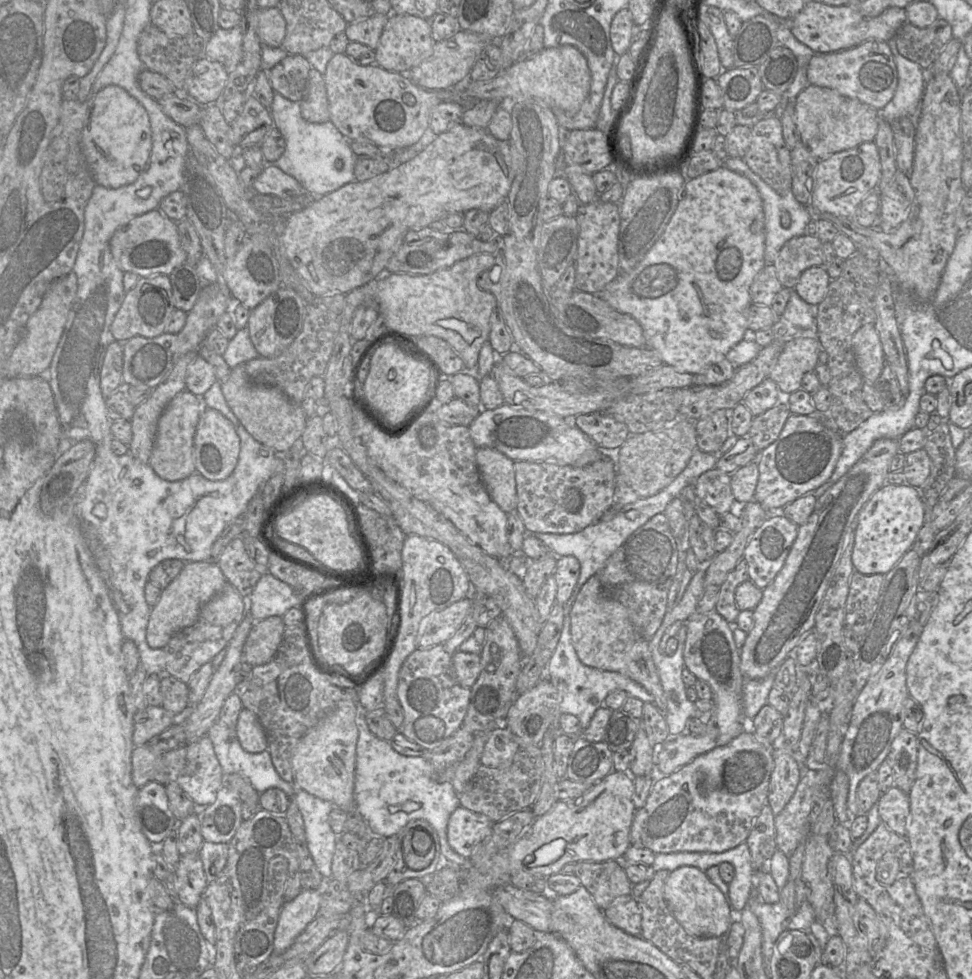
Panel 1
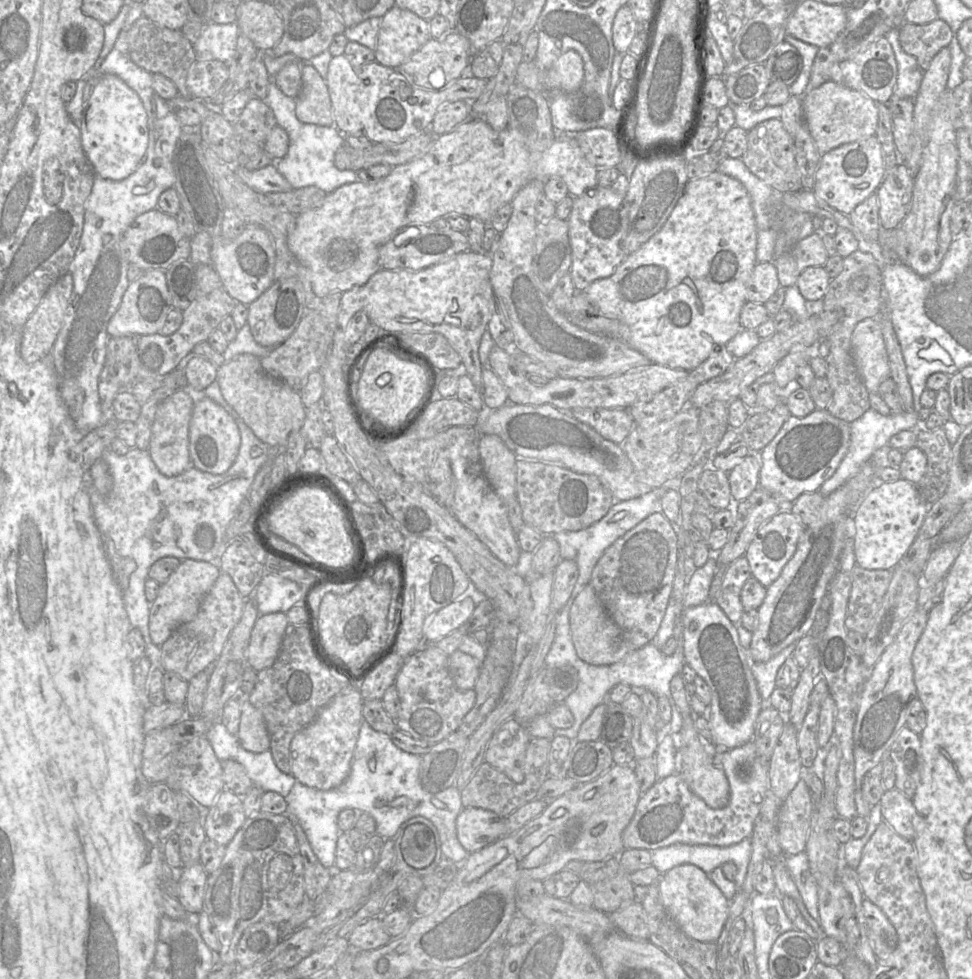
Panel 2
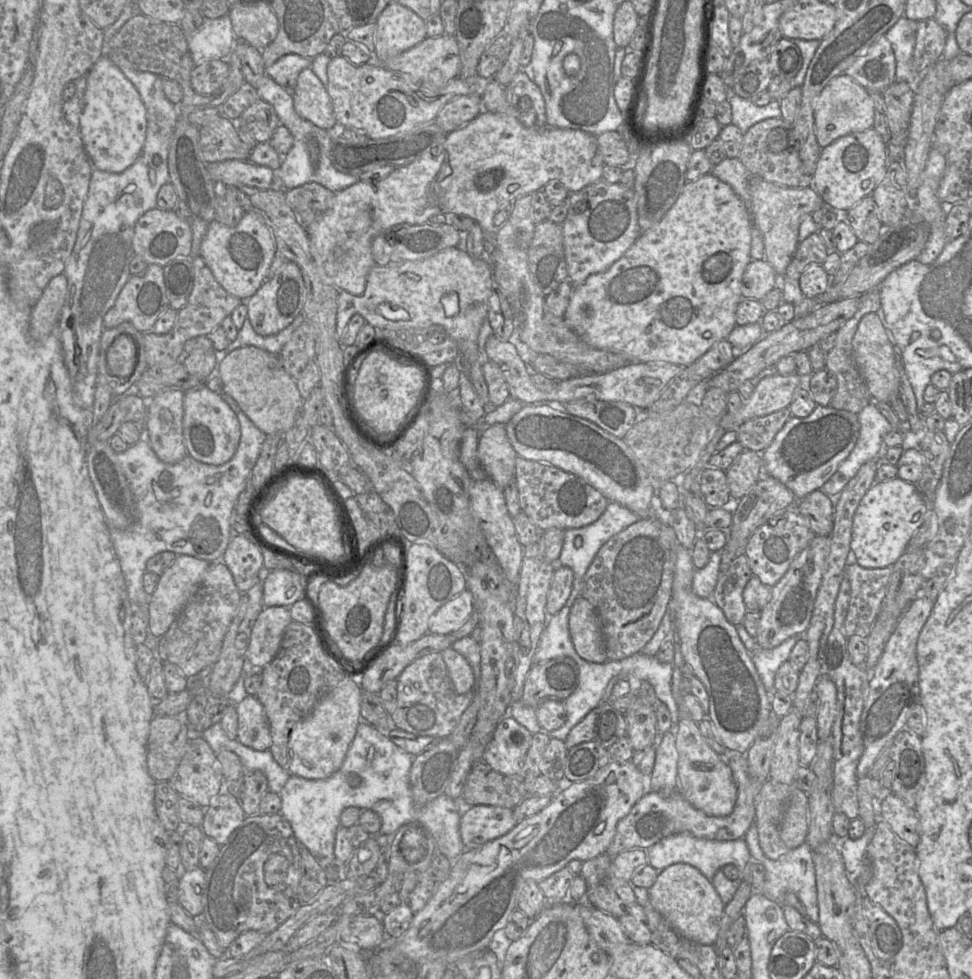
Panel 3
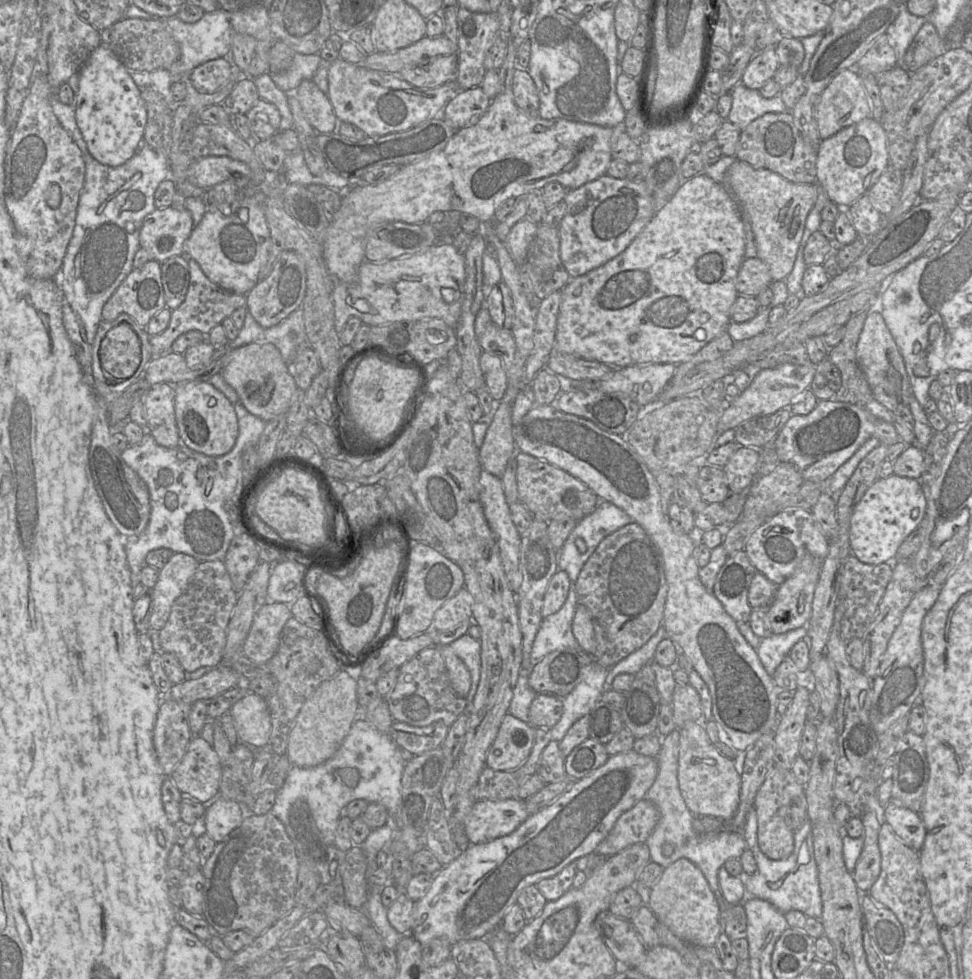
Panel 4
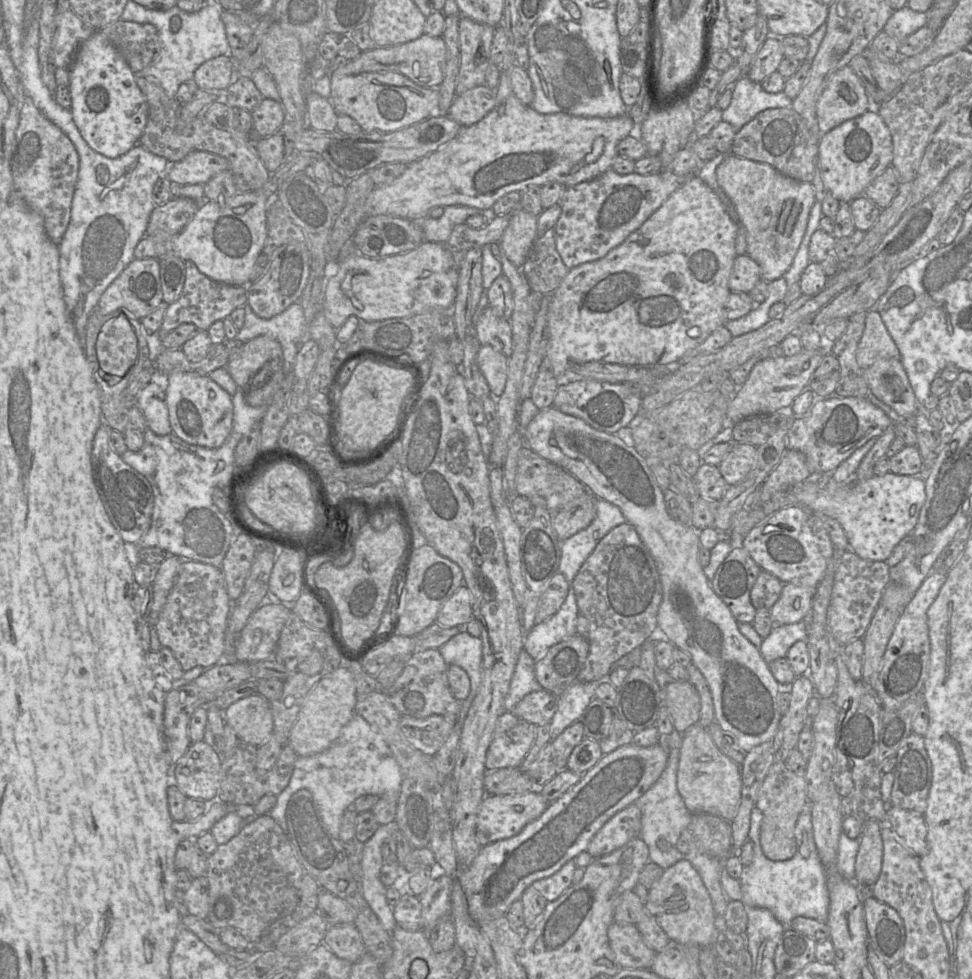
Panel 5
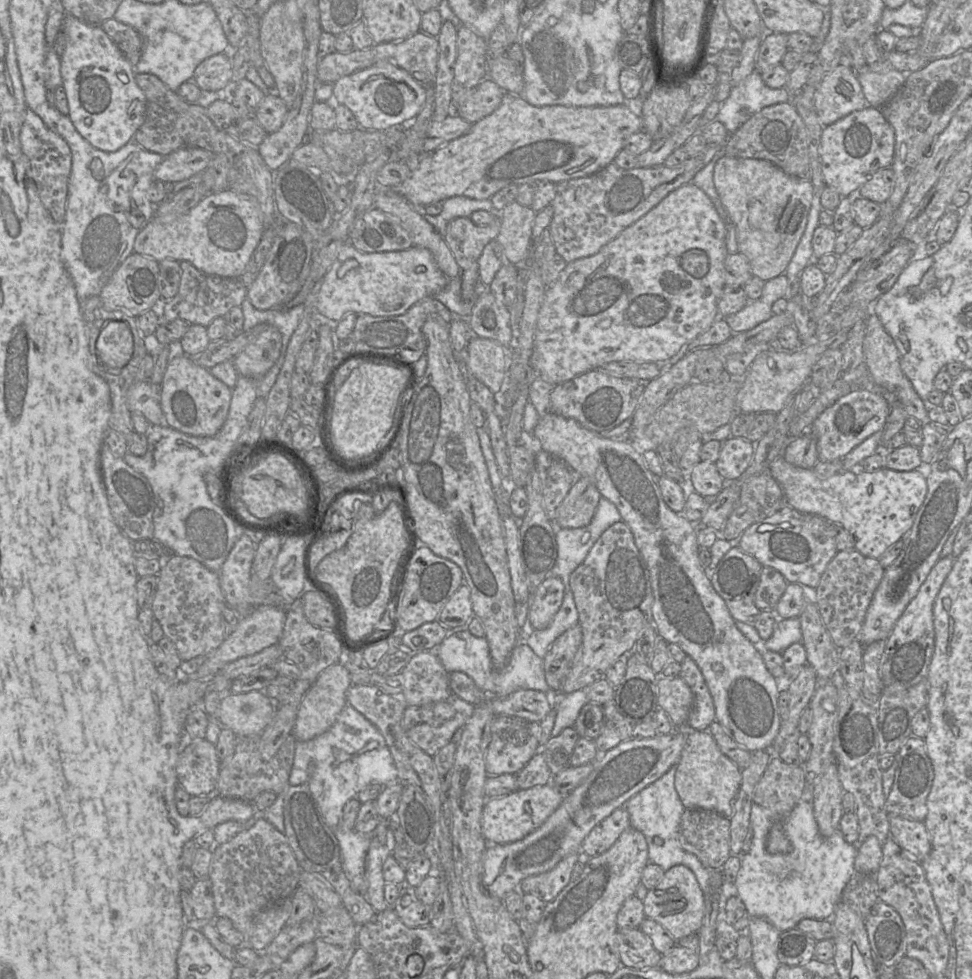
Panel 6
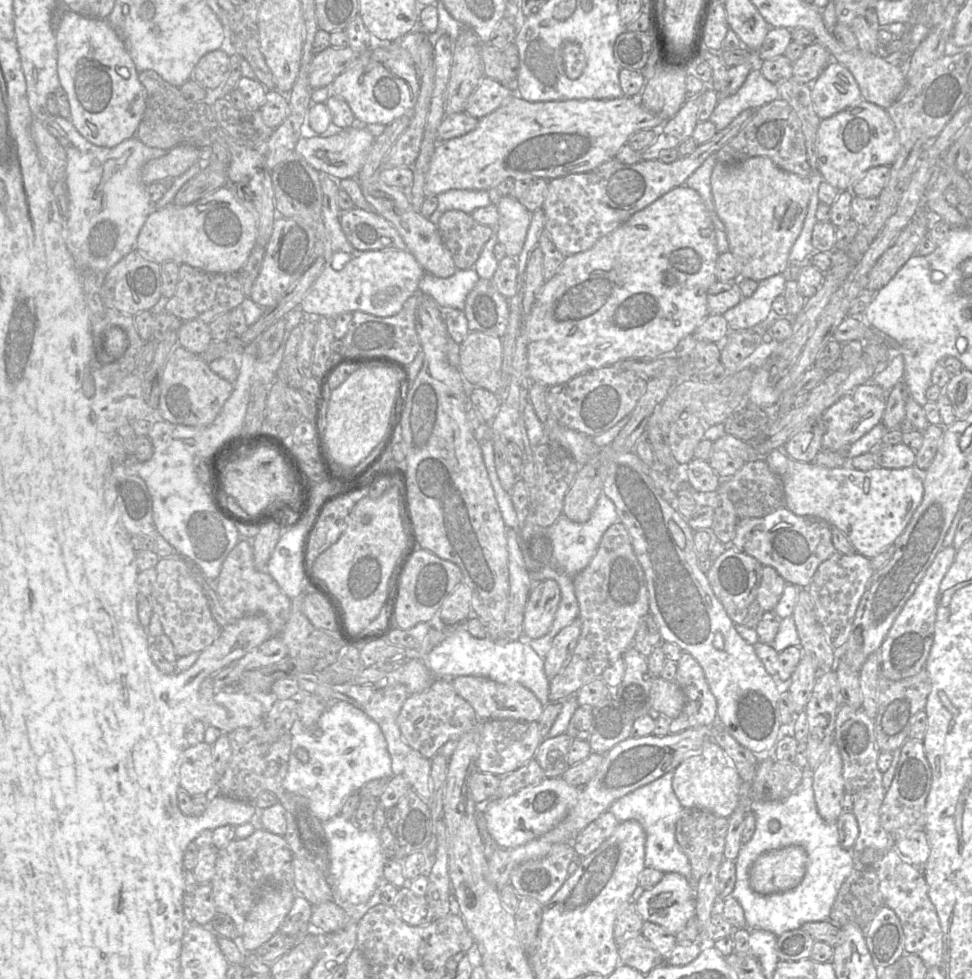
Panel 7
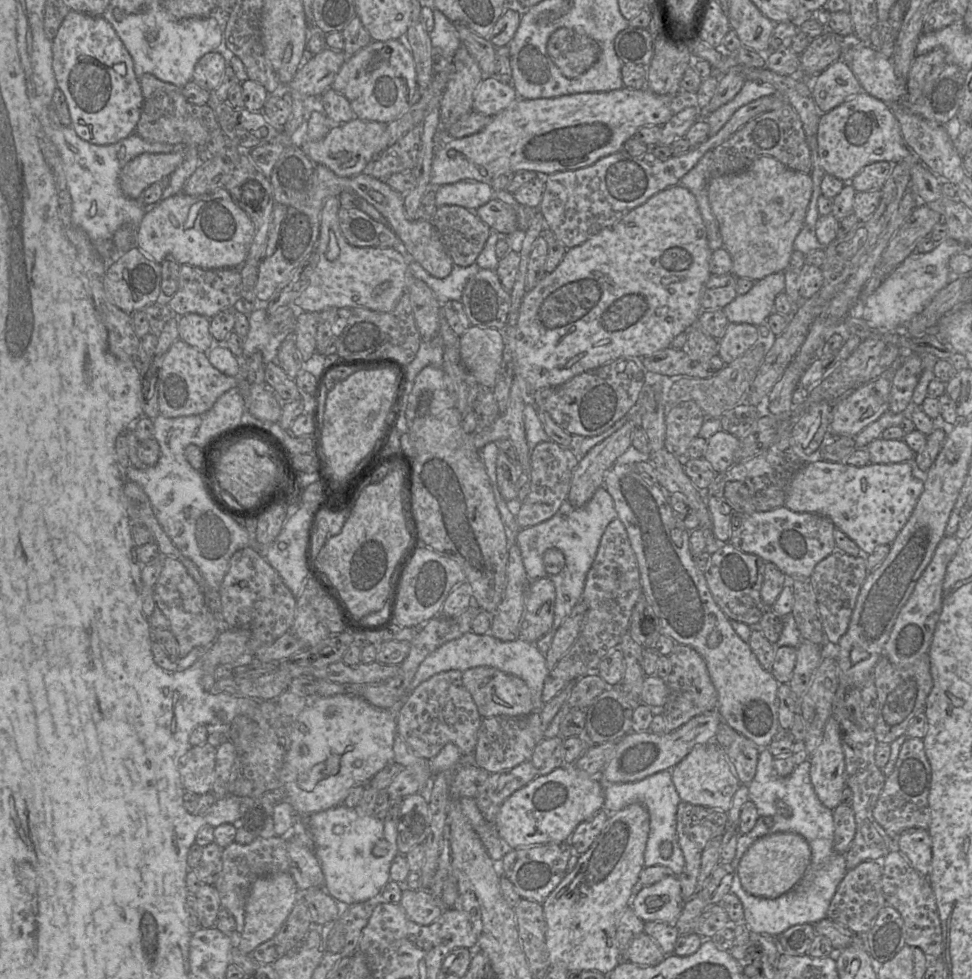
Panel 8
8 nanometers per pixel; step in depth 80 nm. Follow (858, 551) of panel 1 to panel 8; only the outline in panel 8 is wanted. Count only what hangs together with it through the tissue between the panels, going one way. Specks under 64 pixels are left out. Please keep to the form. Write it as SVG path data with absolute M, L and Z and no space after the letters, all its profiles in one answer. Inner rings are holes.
M819 458L807 463L795 474L788 488L785 507L798 513L809 512L827 517L836 528L858 545L863 555L867 556L878 546L892 544L907 523L923 490L924 482L913 475L909 462L869 463L863 467L856 467Z

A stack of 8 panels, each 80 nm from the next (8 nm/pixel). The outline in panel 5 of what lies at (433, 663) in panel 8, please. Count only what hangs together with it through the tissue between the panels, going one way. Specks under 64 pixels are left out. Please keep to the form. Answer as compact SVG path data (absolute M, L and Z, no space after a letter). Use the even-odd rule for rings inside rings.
M467 631L459 632L438 649L448 666L461 667L470 678L470 693L461 702L458 724L464 722L482 681L482 649L480 637L473 637ZM522 650L505 699L506 711L512 712L516 704L527 694L543 689L535 677L534 667L535 660L525 650Z

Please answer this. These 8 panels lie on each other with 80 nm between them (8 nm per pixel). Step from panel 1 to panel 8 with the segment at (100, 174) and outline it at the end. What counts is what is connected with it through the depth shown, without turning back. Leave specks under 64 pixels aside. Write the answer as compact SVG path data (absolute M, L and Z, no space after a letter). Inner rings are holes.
M70 10L52 40L52 53L57 87L65 96L71 126L81 139L96 145L108 145L136 132L144 103L141 85L130 53L105 18Z

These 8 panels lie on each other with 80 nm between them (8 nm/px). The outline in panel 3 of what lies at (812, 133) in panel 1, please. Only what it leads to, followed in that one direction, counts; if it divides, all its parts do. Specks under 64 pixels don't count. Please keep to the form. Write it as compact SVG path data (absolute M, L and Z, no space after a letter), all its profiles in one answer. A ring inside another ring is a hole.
M843 73L833 78L817 97L814 106L814 124L817 142L821 148L842 136L873 128L873 100L866 89Z

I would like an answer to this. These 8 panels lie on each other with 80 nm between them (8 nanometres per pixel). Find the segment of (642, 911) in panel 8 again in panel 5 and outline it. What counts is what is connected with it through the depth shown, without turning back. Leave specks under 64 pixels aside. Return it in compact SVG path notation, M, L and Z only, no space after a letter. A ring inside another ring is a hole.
M680 860L664 870L660 879L649 890L645 910L655 918L672 945L713 947L717 940L718 916L710 894L697 870L687 860Z

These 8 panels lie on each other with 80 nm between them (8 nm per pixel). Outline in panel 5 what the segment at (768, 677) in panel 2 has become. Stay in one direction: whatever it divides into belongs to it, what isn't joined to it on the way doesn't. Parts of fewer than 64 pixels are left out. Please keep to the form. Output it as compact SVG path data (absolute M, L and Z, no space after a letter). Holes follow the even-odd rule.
M807 622L775 625L771 633L763 639L760 653L767 663L785 658L791 646L797 641L806 641Z

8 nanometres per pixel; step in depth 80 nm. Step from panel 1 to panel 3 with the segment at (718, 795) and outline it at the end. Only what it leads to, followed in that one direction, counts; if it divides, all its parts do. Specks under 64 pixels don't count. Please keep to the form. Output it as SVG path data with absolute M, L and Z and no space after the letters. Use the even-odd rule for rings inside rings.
M745 754L727 760L737 785L737 799L732 813L725 817L709 816L692 806L679 792L652 791L644 795L622 818L617 826L612 843L606 853L611 857L633 848L648 849L660 840L679 833L690 833L698 838L728 841L743 838L755 822L755 798L763 783L751 778Z

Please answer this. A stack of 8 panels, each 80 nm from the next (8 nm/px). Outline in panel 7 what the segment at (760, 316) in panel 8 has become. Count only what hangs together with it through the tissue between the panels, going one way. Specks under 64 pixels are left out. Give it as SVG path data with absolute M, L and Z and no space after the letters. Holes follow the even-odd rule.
M777 274L758 282L756 291L750 297L744 297L736 306L727 310L723 316L730 330L751 329L773 317L772 303L777 296L784 295L786 276Z

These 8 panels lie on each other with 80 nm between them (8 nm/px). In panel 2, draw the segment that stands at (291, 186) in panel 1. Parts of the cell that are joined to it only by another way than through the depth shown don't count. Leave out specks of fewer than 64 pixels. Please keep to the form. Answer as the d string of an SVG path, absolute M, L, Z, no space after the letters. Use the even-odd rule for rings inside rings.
M275 163L250 171L244 165L233 165L237 176L249 187L262 193L288 192L293 188L278 172Z

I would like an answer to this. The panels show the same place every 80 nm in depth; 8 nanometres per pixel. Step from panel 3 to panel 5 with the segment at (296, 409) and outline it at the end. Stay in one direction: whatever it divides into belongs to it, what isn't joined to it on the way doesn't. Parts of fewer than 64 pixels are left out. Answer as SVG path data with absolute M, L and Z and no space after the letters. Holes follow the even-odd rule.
M258 336L244 343L230 357L226 368L252 407L268 406L285 378L281 345L268 336Z

